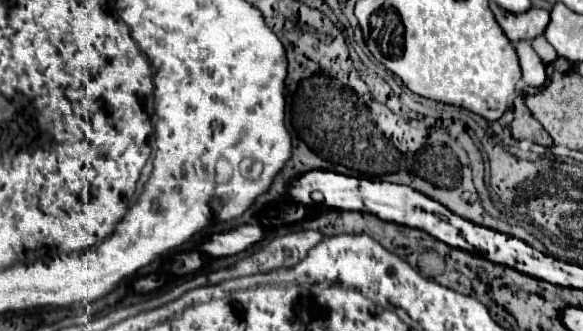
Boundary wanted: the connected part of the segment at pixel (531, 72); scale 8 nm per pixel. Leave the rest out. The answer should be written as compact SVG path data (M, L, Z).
M528 41L516 43L516 53L522 67L522 81L532 87L540 87L546 81L546 65L536 55L536 51L530 47Z

